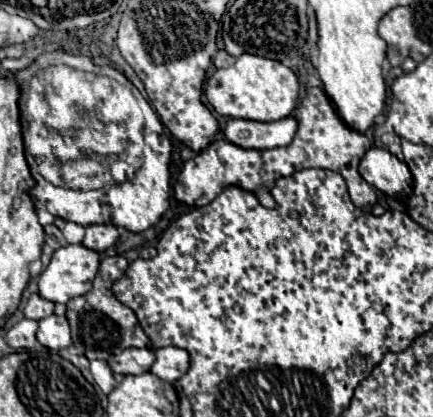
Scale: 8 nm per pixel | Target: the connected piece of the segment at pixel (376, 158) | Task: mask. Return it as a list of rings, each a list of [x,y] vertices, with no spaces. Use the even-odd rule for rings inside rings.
[[[369,148],[359,162],[361,176],[375,188],[391,196],[407,196],[411,192],[411,172],[389,150]]]

